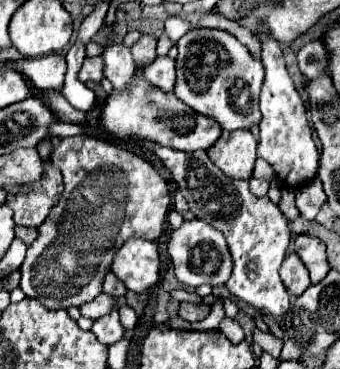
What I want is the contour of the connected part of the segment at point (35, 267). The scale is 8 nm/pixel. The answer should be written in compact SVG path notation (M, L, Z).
M66 137L62 143L50 153L50 163L62 171L64 191L60 193L58 203L50 209L46 221L38 227L36 241L28 247L26 259L20 267L22 279L20 289L26 297L40 301L46 309L70 309L80 307L102 293L104 273L110 271L112 259L116 251L130 239L142 237L150 241L158 241L164 229L164 221L170 209L170 191L168 183L160 177L160 173L142 157L118 149L116 145L94 139L94 137Z

